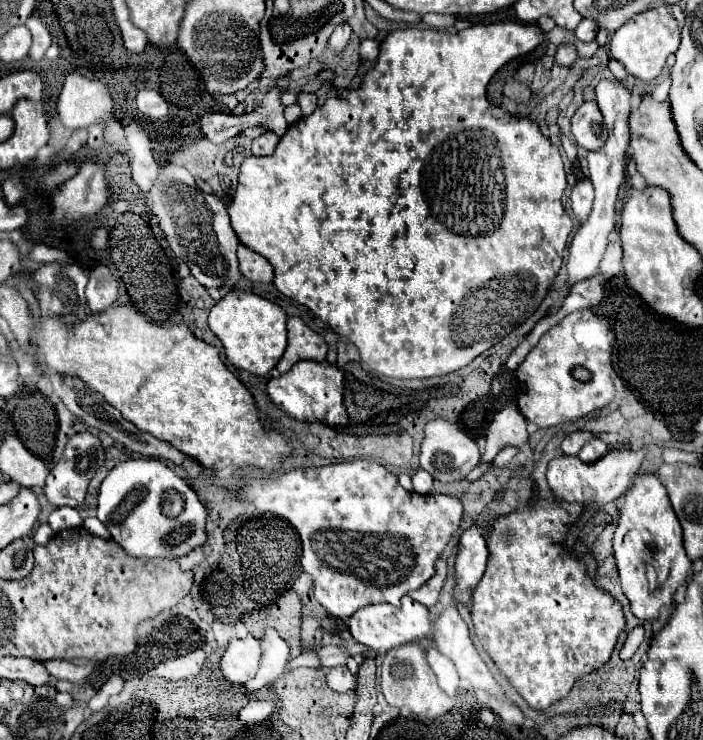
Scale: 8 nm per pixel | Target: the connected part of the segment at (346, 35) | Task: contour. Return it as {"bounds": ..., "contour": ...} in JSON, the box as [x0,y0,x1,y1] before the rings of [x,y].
{"bounds":[328,23,351,53],"contour":[[[342,23],[334,29],[332,37],[328,39],[328,45],[330,49],[334,49],[336,53],[342,53],[348,45],[348,41],[351,37],[351,27],[347,23]]]}

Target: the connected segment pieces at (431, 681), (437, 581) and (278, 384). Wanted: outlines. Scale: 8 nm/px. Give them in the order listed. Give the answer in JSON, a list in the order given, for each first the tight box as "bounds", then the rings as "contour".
[{"bounds":[382,643,454,723],"contour":[[[418,643],[400,645],[396,649],[390,649],[382,661],[382,693],[386,701],[398,709],[402,709],[404,715],[412,715],[418,721],[424,723],[434,721],[436,717],[444,715],[454,707],[454,699],[448,697],[432,673],[428,661],[426,661],[426,649]]]},{"bounds":[408,561,448,607],"contour":[[[438,561],[438,563],[436,563],[436,575],[434,575],[428,583],[424,583],[420,589],[416,589],[416,591],[412,591],[412,593],[408,593],[408,595],[410,595],[414,601],[418,601],[418,603],[422,603],[422,605],[426,605],[426,607],[434,607],[436,601],[438,601],[442,583],[444,583],[444,579],[446,579],[446,573],[448,573],[446,563],[444,563],[444,561]]]},{"bounds":[268,361,348,427],"contour":[[[298,361],[288,373],[276,375],[268,381],[268,395],[274,407],[282,409],[290,419],[304,423],[324,423],[330,427],[346,425],[348,415],[342,401],[342,371],[328,361]]]}]

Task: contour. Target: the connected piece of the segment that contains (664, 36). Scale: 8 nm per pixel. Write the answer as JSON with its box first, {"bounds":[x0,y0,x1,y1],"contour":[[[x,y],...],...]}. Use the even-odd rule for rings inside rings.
{"bounds":[610,7,680,81],"contour":[[[656,7],[638,13],[626,25],[616,29],[610,39],[610,53],[626,67],[630,75],[642,81],[654,81],[662,73],[668,55],[674,53],[678,45],[680,45],[680,27],[676,19],[672,17],[668,7]]]}

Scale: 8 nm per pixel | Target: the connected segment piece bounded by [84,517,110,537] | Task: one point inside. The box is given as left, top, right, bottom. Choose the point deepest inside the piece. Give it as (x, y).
(92, 524)

